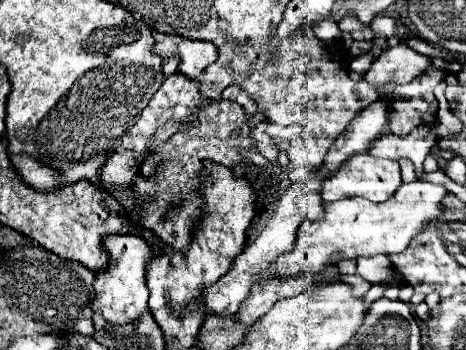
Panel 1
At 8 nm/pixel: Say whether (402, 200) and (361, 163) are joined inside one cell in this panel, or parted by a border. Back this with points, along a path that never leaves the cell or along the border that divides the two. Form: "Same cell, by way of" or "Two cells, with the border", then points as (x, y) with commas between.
Two cells, with the border (325, 203), (337, 202), (343, 200), (344, 198), (353, 198), (356, 196), (367, 198), (372, 202), (382, 203), (386, 200), (389, 200), (403, 183)

